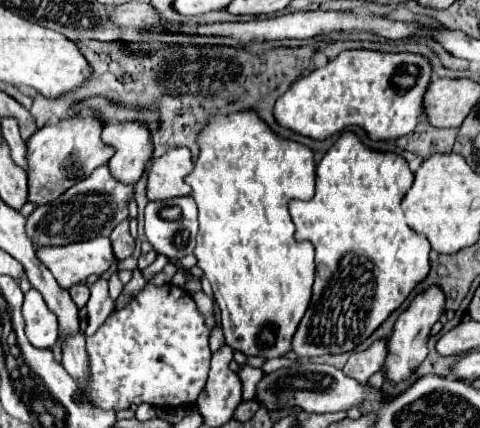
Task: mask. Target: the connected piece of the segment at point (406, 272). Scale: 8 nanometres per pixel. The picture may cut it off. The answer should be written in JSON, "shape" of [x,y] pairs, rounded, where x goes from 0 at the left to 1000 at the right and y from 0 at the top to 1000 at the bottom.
{"shape":[[[713,311],[663,381],[658,456],[646,470],[608,470],[604,502],[617,526],[617,563],[646,563],[658,582],[658,657],[646,717],[608,792],[621,834],[667,834],[721,825],[758,801],[817,727],[825,727],[871,661],[892,647],[896,568],[867,549],[833,488],[833,470],[858,437],[863,409],[825,357],[771,353],[738,311]]]}

